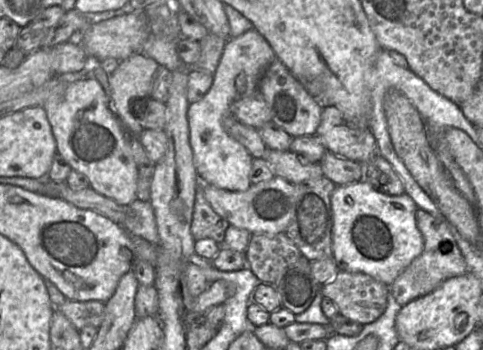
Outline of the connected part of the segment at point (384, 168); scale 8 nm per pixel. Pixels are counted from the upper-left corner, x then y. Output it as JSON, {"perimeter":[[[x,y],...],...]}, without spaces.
{"perimeter":[[[378,153],[365,162],[360,162],[362,182],[369,183],[375,189],[387,195],[405,193],[403,180],[392,165]]]}

